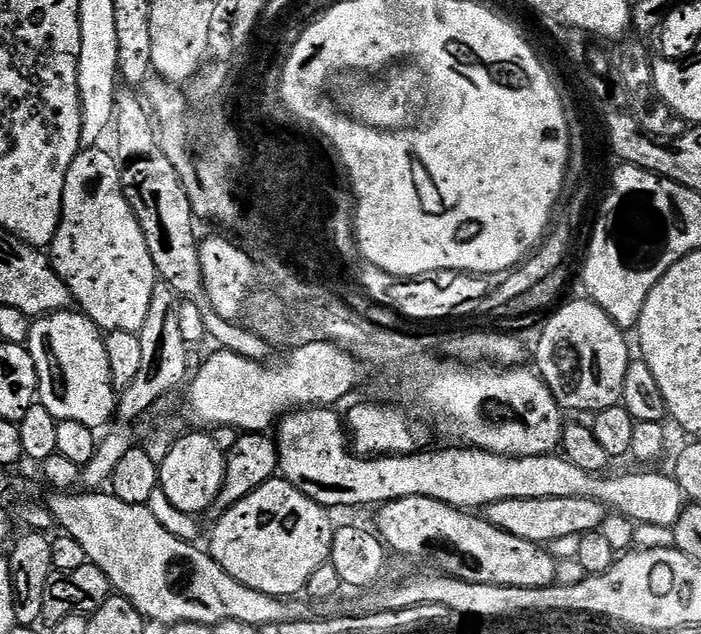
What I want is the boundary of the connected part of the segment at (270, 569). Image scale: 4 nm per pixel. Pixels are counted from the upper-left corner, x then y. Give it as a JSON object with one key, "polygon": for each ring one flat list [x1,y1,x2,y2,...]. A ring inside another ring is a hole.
{"polygon":[[273,478,258,486,254,494,242,498,242,502,238,502,218,517,206,548,222,566,222,570,240,584,250,586,262,594,296,598,307,589,310,574,314,574,318,566,329,563,332,555,334,523,332,524,328,516,331,516,329,509,323,504,314,502,311,496,300,491,287,478]]}

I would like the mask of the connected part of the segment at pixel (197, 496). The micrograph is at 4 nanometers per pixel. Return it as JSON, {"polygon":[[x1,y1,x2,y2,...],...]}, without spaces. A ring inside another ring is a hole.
{"polygon":[[192,430,189,436,176,438,172,443,172,448,166,454,164,461,159,464,159,488,163,490,169,498,170,502,180,511,191,514,199,514,198,512,207,513,211,509,212,504,218,498,218,494,224,485,224,476,226,475,226,452,219,448,211,435,203,436,203,431]]}

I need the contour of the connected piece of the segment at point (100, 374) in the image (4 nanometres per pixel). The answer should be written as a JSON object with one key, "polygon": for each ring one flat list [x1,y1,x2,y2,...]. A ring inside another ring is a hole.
{"polygon":[[72,311,50,312,47,316,39,317,32,325,27,345,38,366,40,379,38,400,50,410,50,414,57,421,74,420,90,426,93,430,100,430,111,425,112,416,114,420,118,412,118,389,112,382,110,358,104,345,105,333,83,311]]}

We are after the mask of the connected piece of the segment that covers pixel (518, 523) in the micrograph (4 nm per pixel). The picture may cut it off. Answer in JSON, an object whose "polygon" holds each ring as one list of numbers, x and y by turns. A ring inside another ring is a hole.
{"polygon":[[506,498,494,502,486,508,486,518,494,526,498,526,510,534,518,534,535,544,551,546,558,538,582,537,588,532,603,529,604,519,610,515,609,509,600,500,594,498]]}

